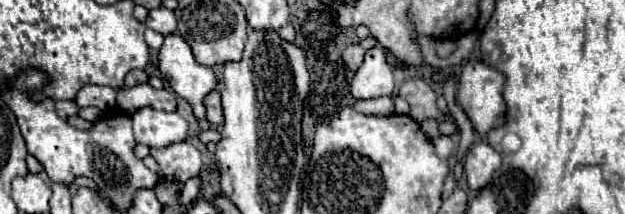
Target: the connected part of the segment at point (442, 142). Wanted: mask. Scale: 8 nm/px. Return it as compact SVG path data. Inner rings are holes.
M448 136L434 138L434 140L432 140L432 144L436 146L436 154L438 154L440 158L448 158L448 156L450 156L450 152L452 152L452 148L454 148L452 138L448 138Z

